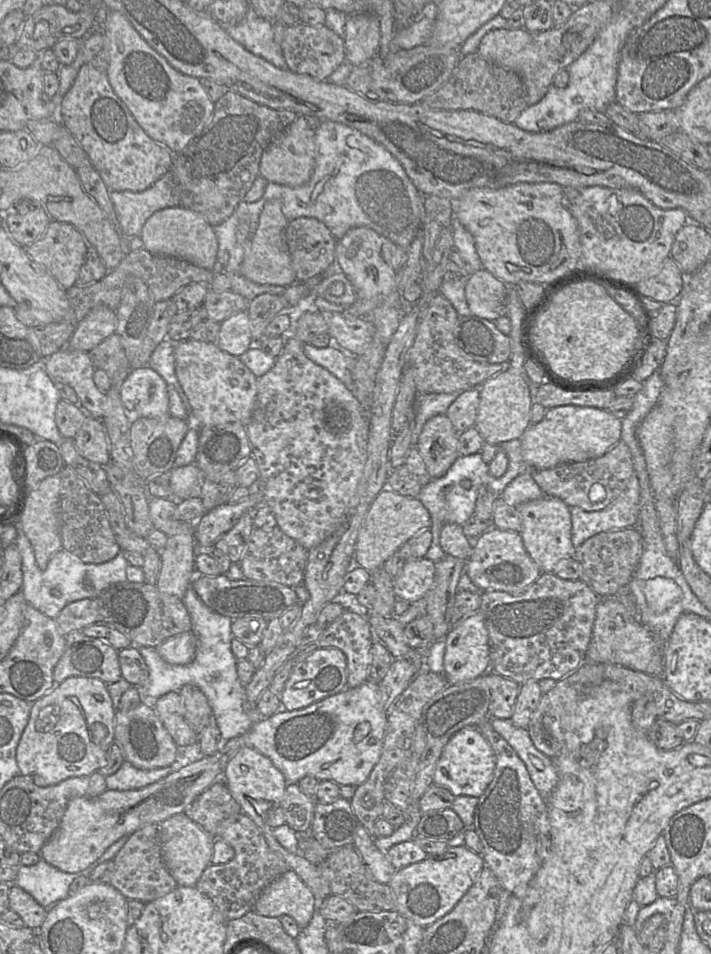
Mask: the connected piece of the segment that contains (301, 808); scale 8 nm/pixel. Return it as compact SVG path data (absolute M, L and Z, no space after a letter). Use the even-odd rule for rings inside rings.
M288 784L280 801L286 824L295 832L310 831L315 805L315 797L304 794L298 784Z

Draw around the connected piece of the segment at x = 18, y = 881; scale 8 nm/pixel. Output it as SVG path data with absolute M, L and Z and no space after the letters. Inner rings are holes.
M129 835L122 836L109 846L95 862L77 873L61 871L43 859L40 859L35 865L20 865L13 884L30 893L38 903L49 909L69 896L69 887L74 879L80 876L89 877L99 864L112 860L126 843L128 837Z

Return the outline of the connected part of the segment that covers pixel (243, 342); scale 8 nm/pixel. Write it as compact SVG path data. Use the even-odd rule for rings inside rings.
M247 311L238 312L220 323L217 345L233 356L241 356L254 346Z

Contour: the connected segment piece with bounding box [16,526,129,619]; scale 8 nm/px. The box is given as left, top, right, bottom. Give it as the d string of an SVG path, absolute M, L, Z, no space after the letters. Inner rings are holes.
M17 526L16 545L22 558L23 581L21 592L29 605L52 619L56 619L66 605L81 599L96 598L111 585L127 581L126 568L129 563L124 557L123 552L119 552L114 559L108 562L93 564L81 561L77 556L62 548L51 557L47 568L41 570L37 566L32 545L20 526ZM52 589L58 589L60 591L60 596L53 596Z

